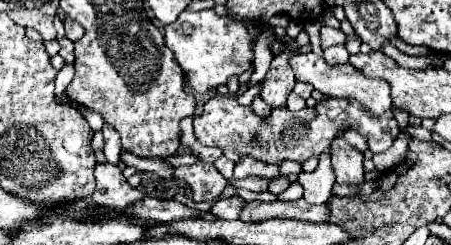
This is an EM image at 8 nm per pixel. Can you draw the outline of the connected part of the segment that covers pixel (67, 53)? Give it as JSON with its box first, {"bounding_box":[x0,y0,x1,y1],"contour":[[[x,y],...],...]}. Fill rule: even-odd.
{"bounding_box":[59,37,74,63],"contour":[[[64,37],[59,40],[61,45],[61,49],[59,51],[59,55],[62,56],[66,61],[66,63],[73,63],[74,62],[74,44],[68,38]]]}

